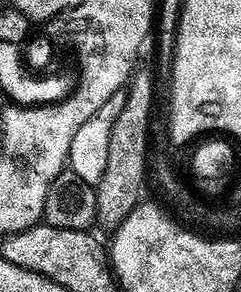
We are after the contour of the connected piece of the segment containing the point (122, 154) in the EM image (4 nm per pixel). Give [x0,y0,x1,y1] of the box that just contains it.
[95,72,153,227]

